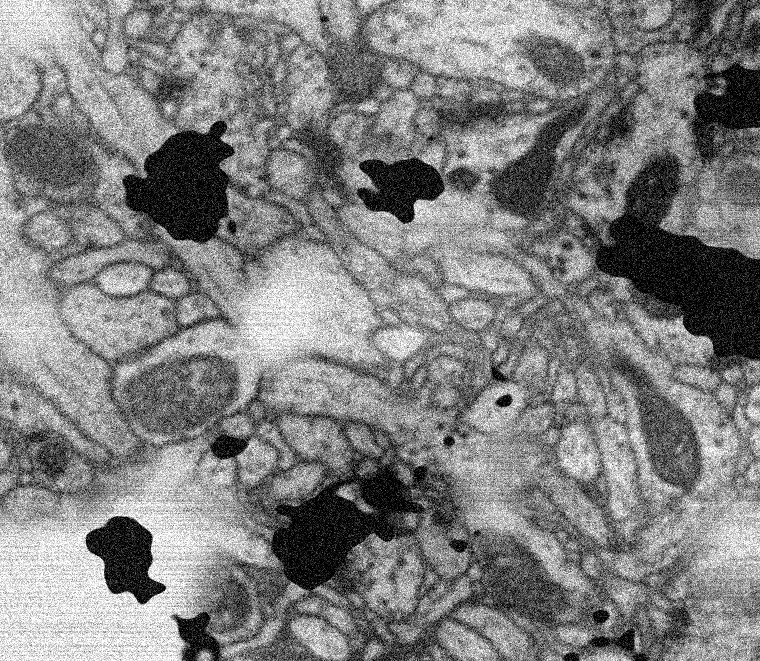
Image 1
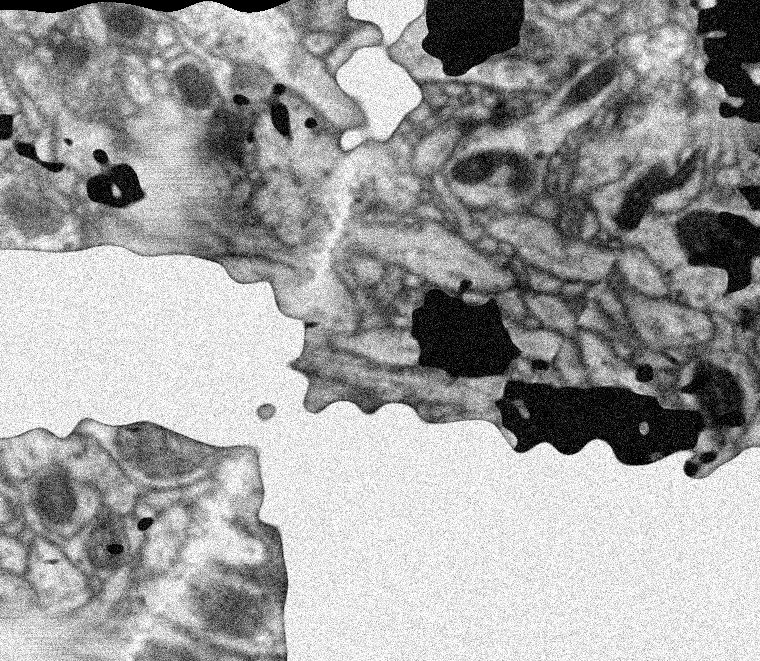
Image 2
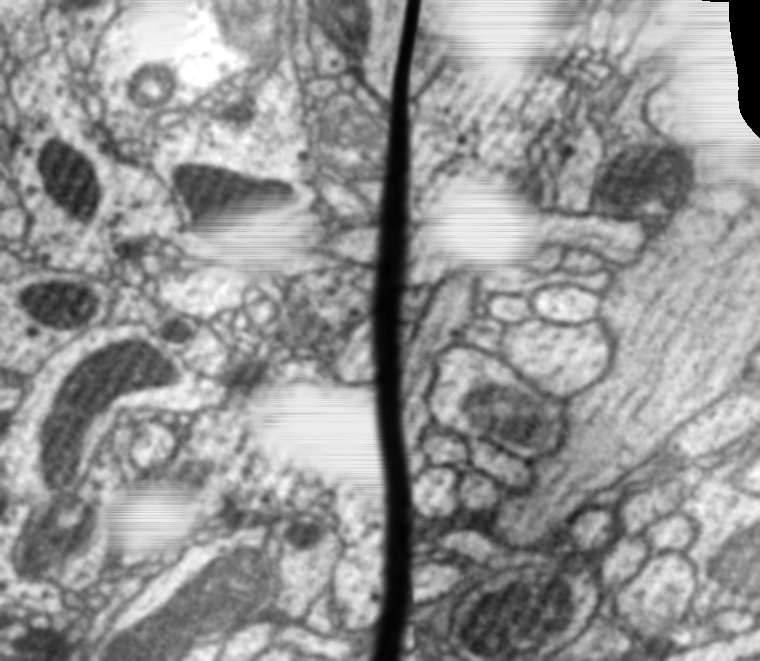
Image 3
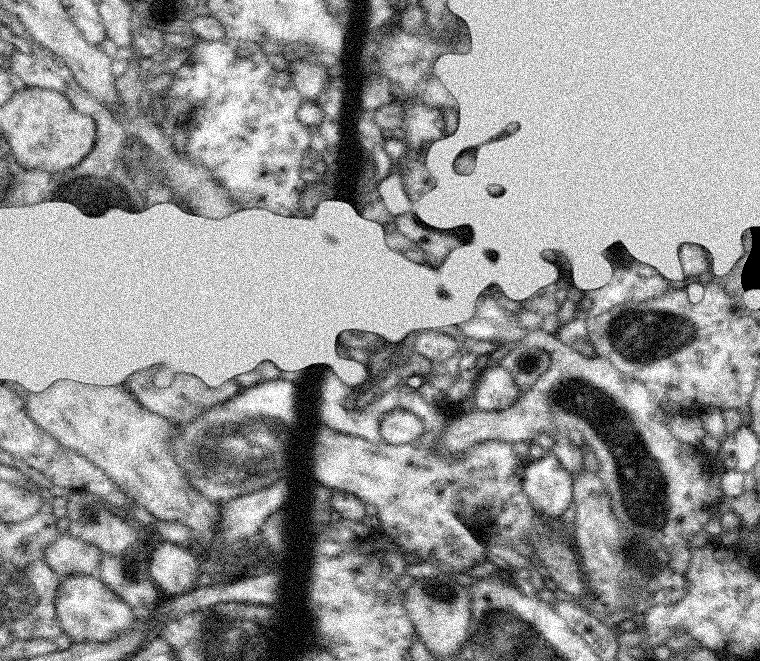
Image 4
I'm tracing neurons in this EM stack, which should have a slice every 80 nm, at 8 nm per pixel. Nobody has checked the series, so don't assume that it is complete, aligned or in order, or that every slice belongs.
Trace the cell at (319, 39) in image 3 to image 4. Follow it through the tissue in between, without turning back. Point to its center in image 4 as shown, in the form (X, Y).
(375, 92)

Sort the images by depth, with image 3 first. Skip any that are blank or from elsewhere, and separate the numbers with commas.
3, 4, 1, 2

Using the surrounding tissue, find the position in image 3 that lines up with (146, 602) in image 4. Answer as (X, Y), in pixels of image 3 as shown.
(609, 571)

